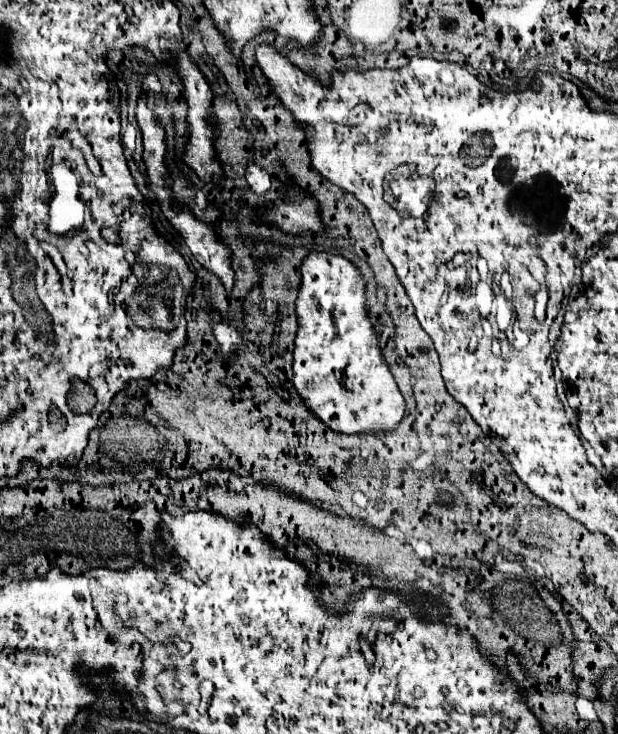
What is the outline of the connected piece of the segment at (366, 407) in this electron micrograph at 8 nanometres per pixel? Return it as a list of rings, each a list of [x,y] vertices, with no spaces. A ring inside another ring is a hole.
[[[311,251],[303,263],[301,263],[301,285],[299,285],[299,293],[297,293],[297,301],[295,301],[295,311],[297,311],[297,337],[295,337],[295,349],[293,349],[293,385],[297,389],[297,393],[301,395],[303,403],[307,405],[307,409],[329,429],[337,431],[337,433],[347,433],[347,435],[365,435],[365,433],[377,433],[377,431],[393,431],[399,427],[403,415],[405,415],[405,399],[395,383],[395,377],[381,353],[381,345],[377,339],[377,333],[373,331],[373,323],[369,319],[369,309],[367,309],[367,297],[365,297],[365,277],[361,275],[361,271],[343,255],[333,255],[333,253],[325,253],[325,251]]]

